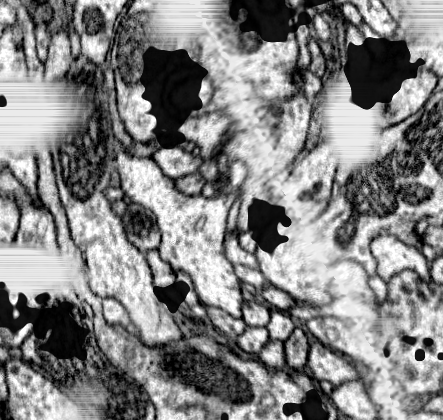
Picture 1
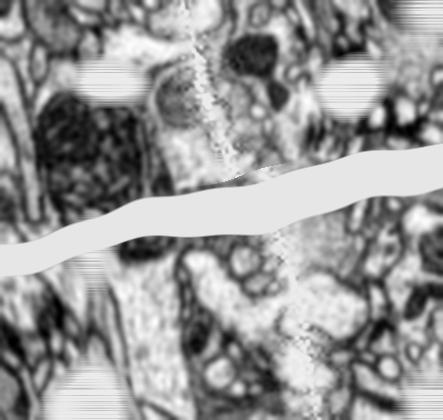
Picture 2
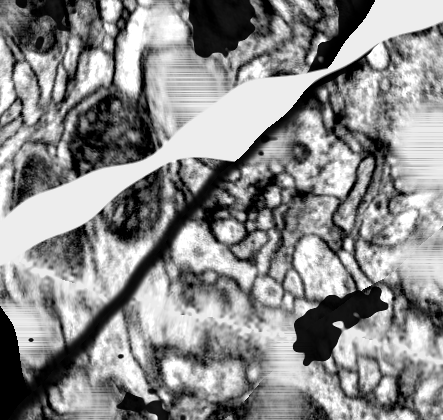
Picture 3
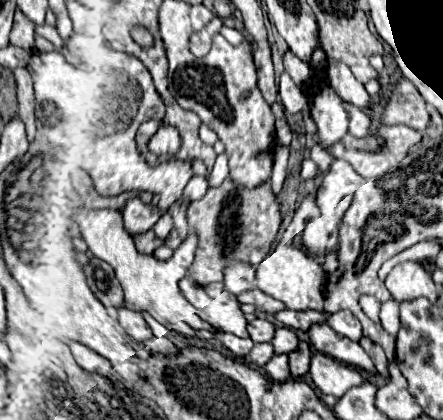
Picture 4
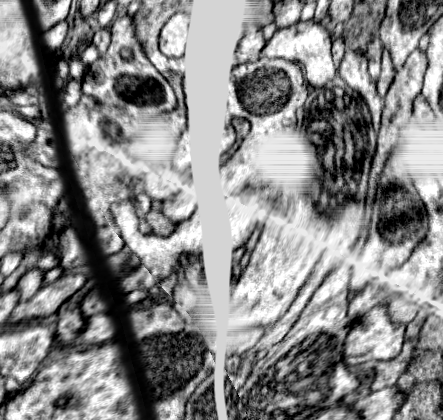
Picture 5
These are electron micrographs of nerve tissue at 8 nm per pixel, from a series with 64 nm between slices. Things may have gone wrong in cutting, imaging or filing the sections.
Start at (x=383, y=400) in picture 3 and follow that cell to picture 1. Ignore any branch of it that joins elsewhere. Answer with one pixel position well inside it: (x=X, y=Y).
(x=274, y=356)

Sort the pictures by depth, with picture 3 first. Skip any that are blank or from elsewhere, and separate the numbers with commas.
3, 5, 2, 4, 1

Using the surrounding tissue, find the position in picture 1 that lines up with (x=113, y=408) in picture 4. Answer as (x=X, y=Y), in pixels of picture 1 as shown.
(x=102, y=385)

